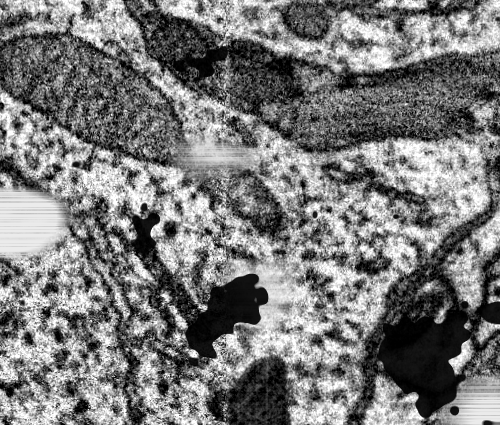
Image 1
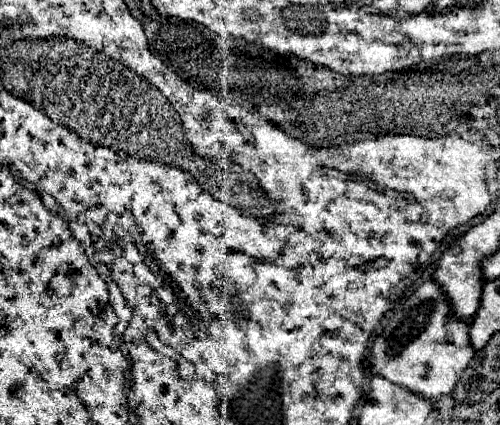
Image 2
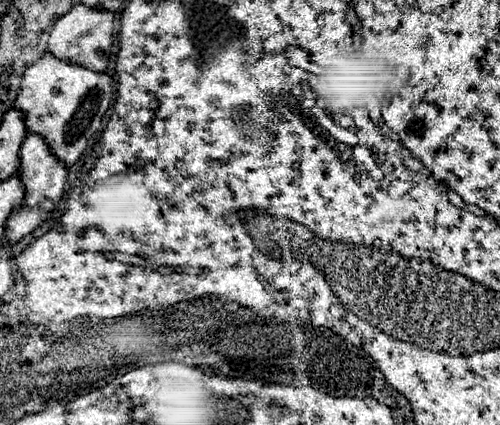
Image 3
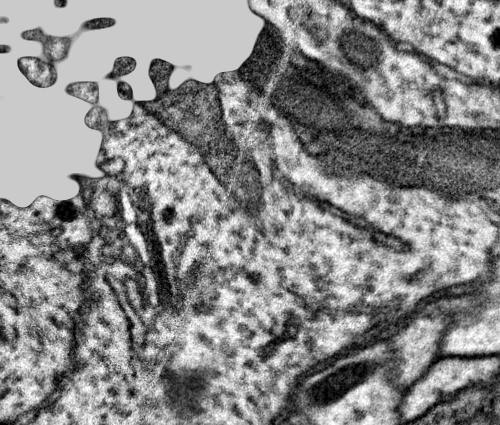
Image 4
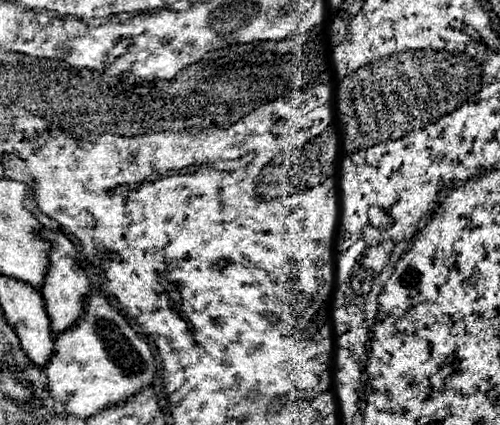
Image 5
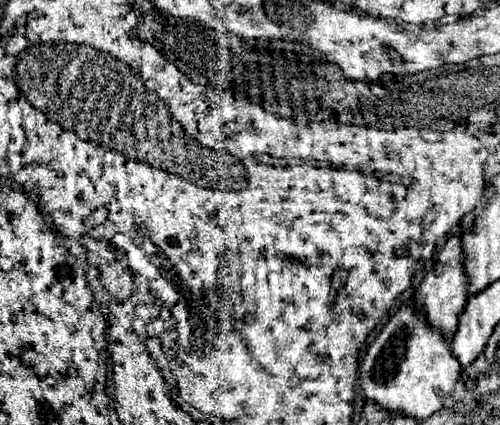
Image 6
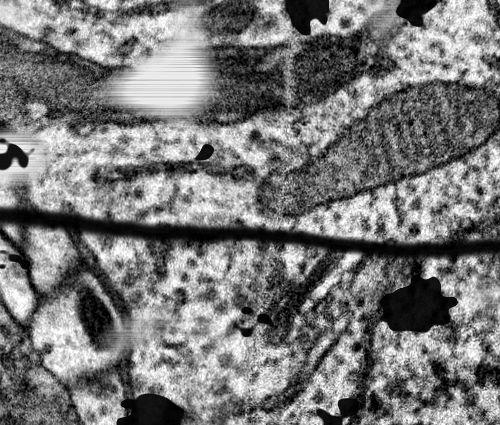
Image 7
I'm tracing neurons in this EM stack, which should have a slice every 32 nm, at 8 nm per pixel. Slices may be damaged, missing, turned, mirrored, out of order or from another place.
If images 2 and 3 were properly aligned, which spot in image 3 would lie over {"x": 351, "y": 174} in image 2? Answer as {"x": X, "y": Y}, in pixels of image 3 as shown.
{"x": 170, "y": 272}

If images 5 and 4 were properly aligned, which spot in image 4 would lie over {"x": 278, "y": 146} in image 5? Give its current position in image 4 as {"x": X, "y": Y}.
{"x": 254, "y": 147}

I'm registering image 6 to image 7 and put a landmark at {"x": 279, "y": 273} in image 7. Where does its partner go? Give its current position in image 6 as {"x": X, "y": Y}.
{"x": 217, "y": 281}

